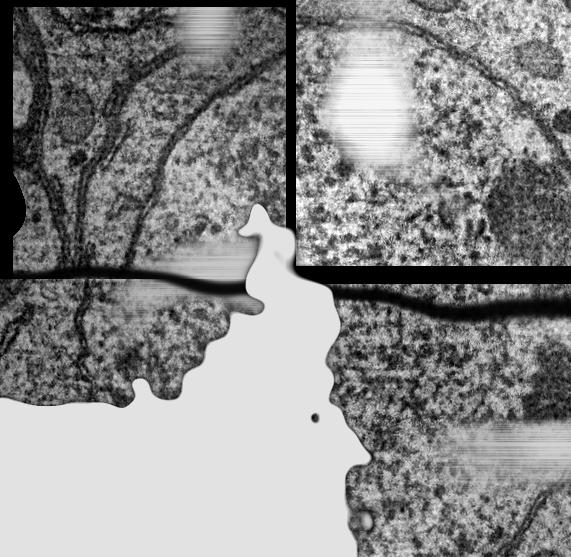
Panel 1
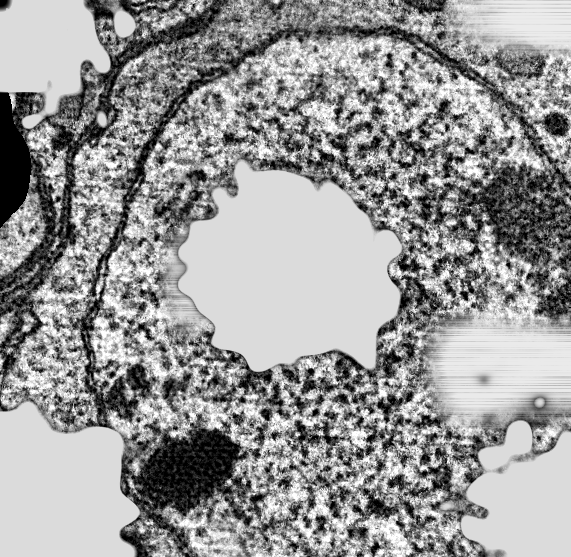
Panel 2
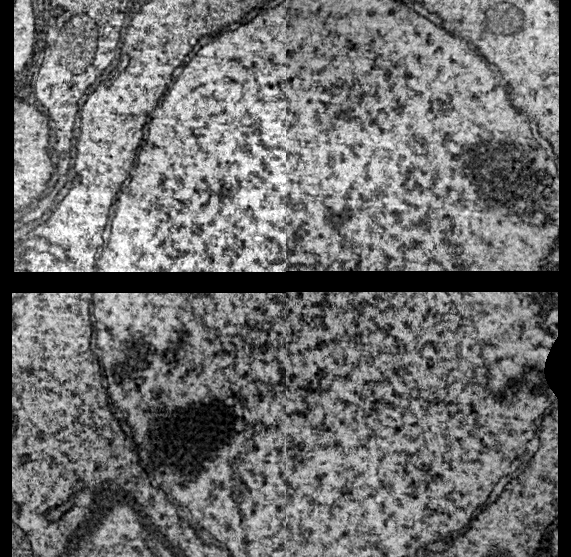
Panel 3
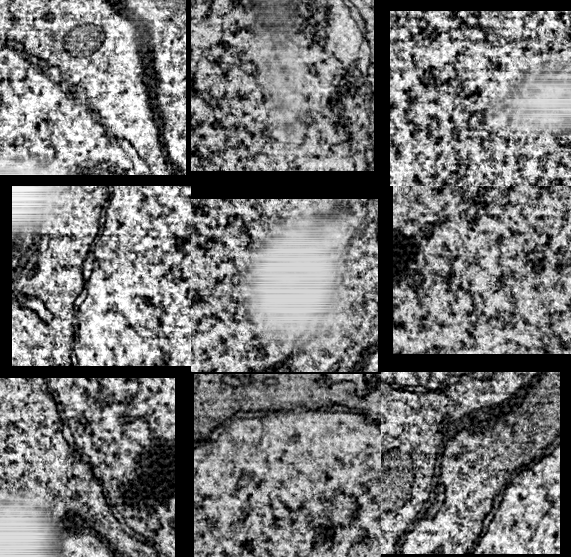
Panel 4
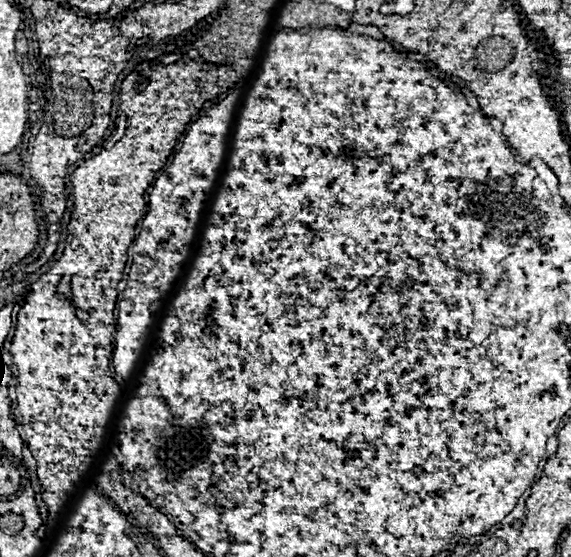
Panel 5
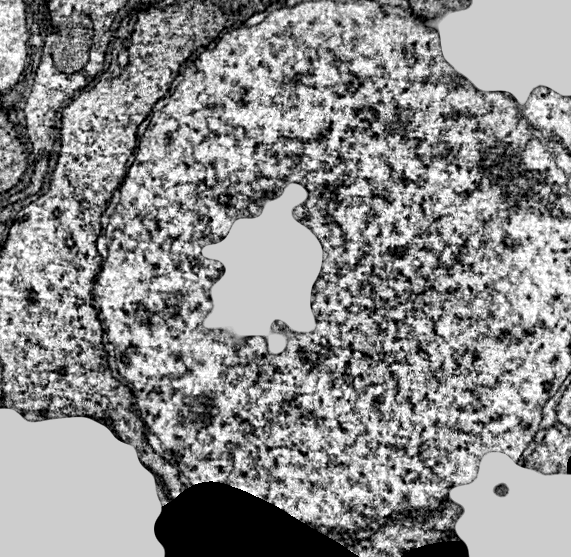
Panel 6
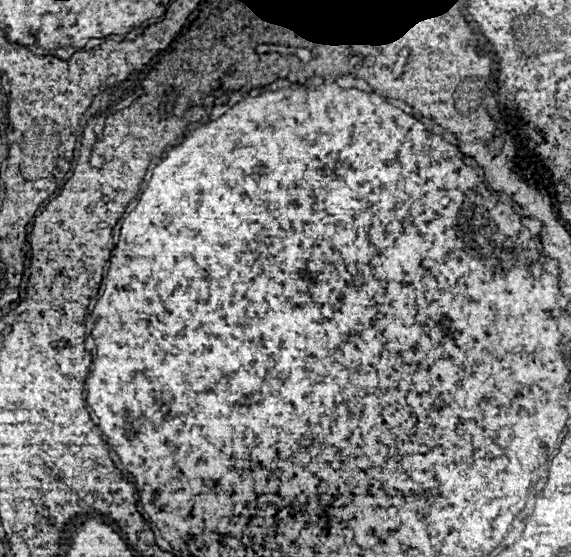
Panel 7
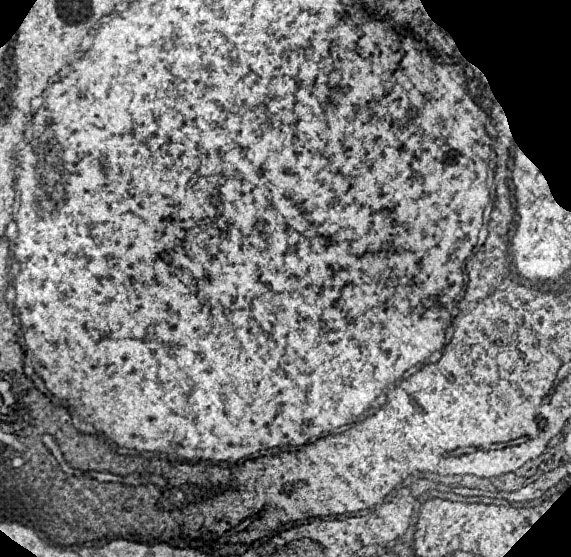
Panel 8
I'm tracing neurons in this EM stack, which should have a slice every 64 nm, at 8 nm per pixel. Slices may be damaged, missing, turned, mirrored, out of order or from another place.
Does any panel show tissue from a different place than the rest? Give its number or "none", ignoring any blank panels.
none

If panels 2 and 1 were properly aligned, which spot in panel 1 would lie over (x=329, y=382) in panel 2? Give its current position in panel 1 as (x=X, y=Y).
(x=341, y=377)

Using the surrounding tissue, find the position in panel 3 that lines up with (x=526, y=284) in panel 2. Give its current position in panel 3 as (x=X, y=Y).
(x=507, y=246)

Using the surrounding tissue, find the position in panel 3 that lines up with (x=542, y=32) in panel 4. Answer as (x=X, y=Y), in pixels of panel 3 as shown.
(x=359, y=163)

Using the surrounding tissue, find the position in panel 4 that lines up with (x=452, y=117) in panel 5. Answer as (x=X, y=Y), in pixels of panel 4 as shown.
(x=40, y=106)

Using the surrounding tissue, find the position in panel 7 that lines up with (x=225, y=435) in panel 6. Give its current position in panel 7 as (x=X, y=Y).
(x=228, y=528)

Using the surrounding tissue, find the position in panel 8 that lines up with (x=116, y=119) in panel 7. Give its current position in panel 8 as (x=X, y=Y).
(x=222, y=525)

